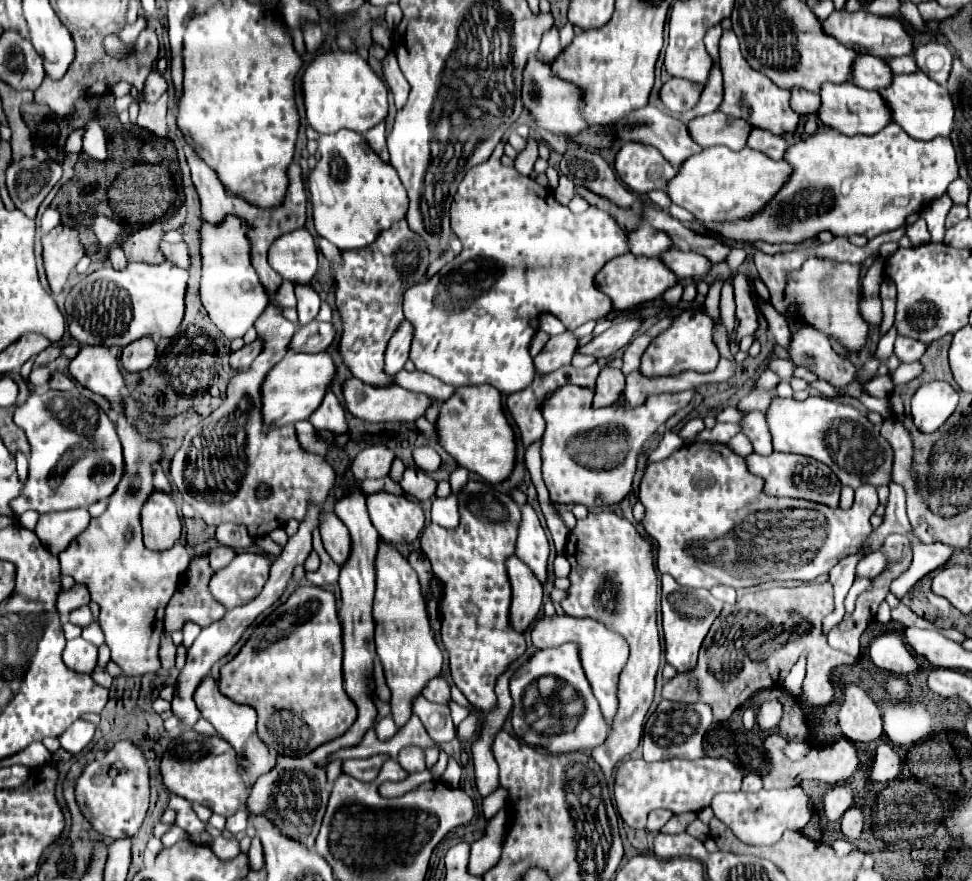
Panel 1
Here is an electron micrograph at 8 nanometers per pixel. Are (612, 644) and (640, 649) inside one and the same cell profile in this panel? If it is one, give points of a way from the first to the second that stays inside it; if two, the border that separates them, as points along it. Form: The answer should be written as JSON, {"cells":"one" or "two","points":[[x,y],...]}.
{"cells":"two","points":[[598,621],[609,631],[622,635],[622,638],[625,638],[629,644],[629,658],[620,674]]}

